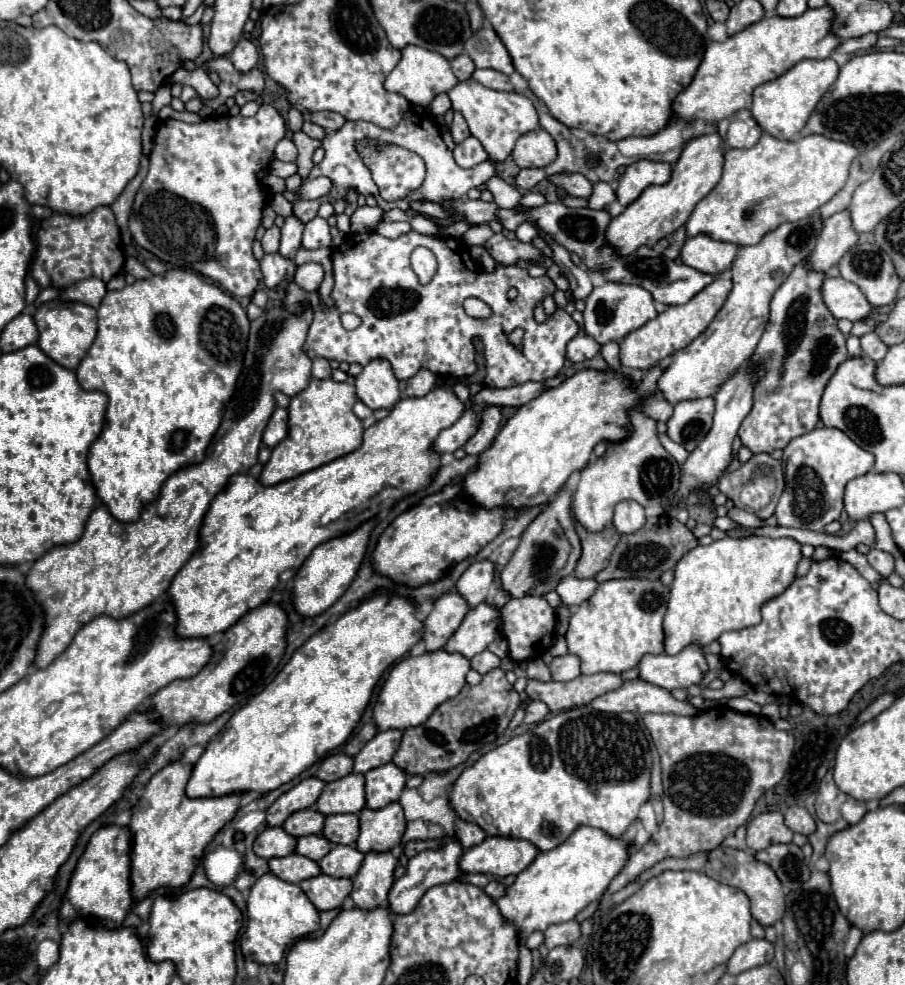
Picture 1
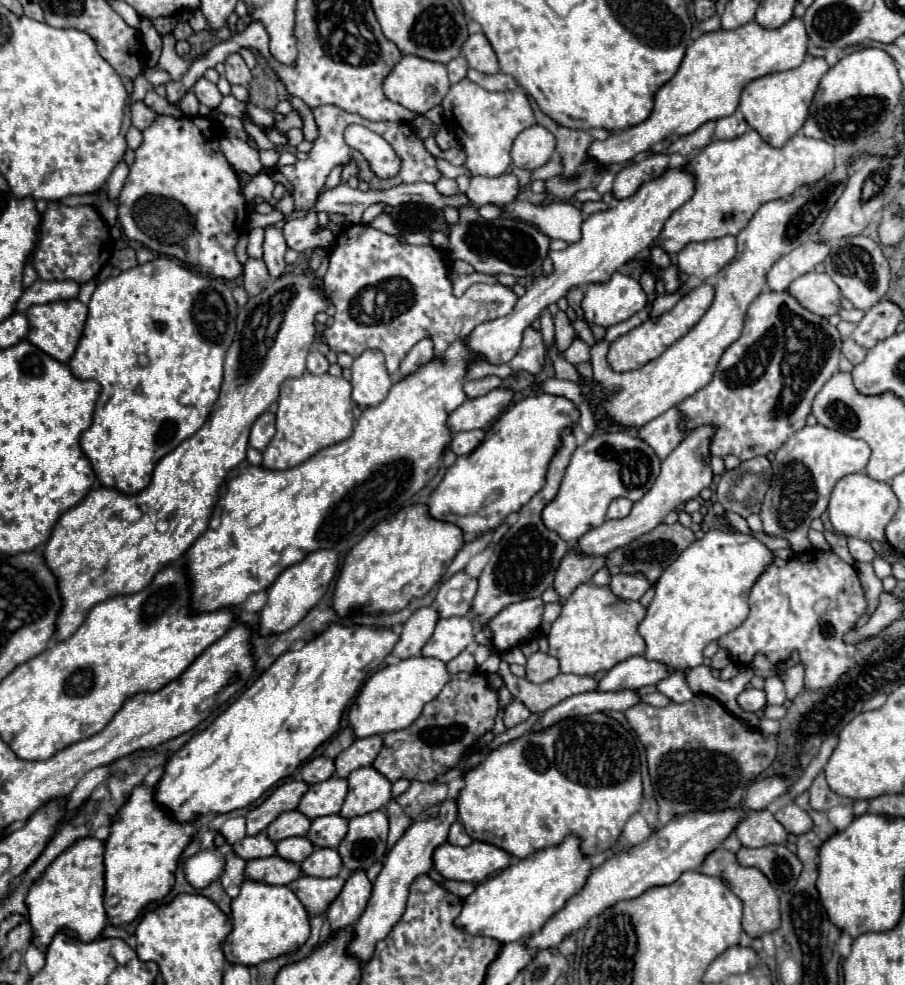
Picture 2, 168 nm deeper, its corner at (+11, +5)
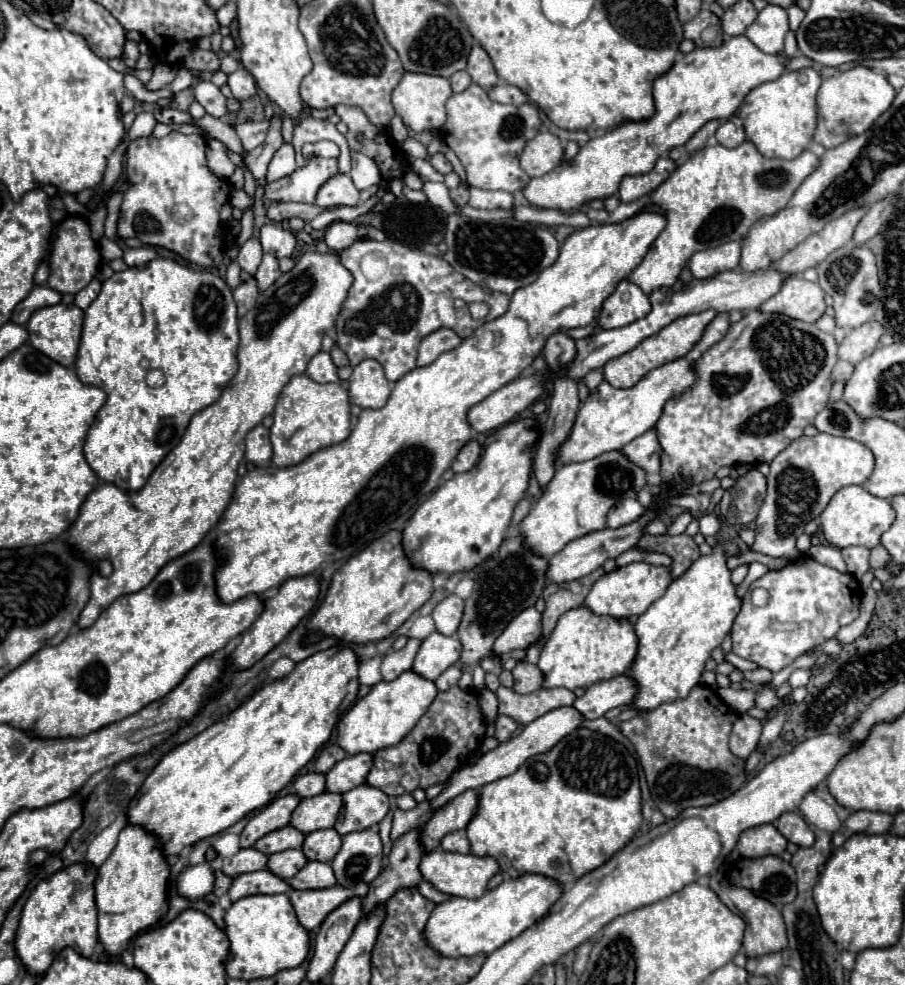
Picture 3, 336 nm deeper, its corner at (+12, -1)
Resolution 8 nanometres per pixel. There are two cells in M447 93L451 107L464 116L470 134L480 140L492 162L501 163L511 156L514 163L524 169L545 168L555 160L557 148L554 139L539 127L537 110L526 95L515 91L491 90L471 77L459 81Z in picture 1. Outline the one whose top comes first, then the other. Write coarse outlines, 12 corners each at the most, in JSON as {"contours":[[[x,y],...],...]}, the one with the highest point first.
{"contours":[[[471,77],[447,93],[489,159],[511,156],[539,128],[522,93],[491,90]],[[542,127],[520,136],[511,152],[521,169],[545,168],[556,155]]]}

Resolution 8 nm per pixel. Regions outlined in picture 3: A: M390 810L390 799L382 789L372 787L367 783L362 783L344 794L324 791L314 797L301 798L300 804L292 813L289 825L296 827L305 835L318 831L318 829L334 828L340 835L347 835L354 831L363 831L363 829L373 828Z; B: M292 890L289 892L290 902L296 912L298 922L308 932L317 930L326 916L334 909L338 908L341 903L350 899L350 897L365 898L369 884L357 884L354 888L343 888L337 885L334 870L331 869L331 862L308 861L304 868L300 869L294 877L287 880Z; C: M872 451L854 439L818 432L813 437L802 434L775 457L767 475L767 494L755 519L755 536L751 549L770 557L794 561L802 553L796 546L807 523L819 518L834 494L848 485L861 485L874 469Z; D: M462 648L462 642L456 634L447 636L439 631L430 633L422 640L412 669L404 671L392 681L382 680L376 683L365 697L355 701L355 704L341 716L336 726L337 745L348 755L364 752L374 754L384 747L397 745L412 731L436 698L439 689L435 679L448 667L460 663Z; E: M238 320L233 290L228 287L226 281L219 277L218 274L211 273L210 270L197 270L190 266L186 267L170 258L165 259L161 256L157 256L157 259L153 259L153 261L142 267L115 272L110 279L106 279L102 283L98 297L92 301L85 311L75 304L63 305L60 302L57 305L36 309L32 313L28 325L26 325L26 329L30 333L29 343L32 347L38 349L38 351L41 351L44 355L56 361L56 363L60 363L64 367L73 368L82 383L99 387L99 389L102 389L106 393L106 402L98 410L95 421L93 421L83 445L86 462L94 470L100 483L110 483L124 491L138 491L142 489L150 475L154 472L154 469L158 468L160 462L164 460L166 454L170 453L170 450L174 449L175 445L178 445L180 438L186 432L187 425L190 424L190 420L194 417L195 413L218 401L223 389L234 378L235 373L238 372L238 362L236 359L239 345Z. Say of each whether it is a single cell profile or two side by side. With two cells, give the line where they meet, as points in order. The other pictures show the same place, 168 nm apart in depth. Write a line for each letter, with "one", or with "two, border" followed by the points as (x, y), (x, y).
A: two, border (343, 794), (342, 805), (334, 821), (334, 827)
B: two, border (336, 884), (334, 883), (324, 888), (292, 889)
C: one
D: two, border (411, 669), (423, 676), (434, 681)
E: two, border (85, 311), (80, 339), (73, 367)

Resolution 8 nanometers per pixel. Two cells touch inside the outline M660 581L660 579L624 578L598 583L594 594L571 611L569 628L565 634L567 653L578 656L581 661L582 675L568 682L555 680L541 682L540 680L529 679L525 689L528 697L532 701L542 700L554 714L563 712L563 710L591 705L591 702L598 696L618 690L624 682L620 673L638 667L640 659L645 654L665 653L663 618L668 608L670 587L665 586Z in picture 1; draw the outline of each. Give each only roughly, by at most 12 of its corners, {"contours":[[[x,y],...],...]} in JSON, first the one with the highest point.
{"contours":[[[598,583],[571,611],[582,674],[620,674],[665,653],[670,587]],[[613,672],[568,682],[529,679],[525,693],[555,714],[591,705],[623,682]]]}

